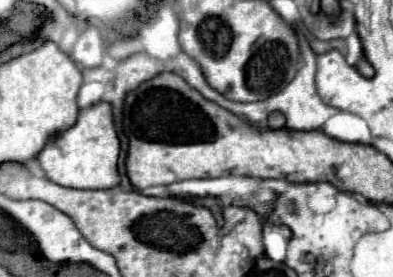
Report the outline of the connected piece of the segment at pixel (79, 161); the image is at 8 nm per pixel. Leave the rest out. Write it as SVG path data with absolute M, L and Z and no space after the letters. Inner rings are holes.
M99 102L87 110L79 112L79 118L71 130L55 134L39 154L39 164L45 170L47 178L55 184L67 188L95 190L95 188L115 188L121 182L117 170L117 158L121 152L121 140L115 132L111 104Z

